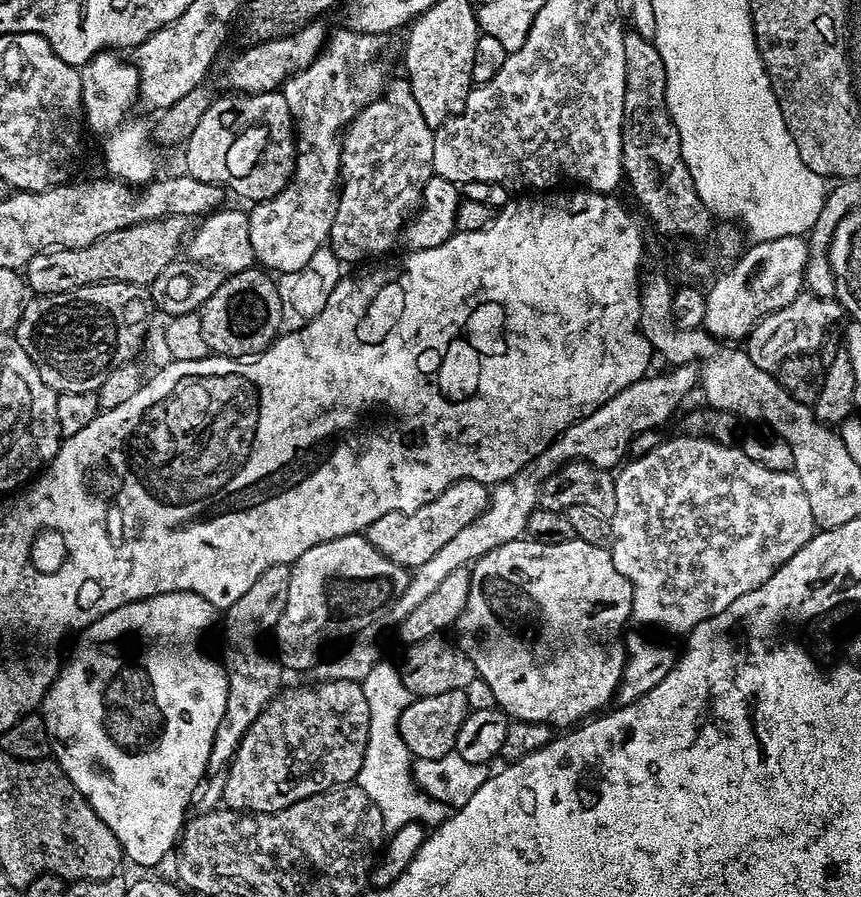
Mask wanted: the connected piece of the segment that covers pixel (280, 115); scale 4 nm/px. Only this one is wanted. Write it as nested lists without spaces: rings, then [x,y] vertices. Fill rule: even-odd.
[[[283,91],[217,95],[212,101],[210,110],[202,114],[198,126],[183,145],[184,168],[187,175],[198,182],[220,185],[229,193],[237,192],[245,196],[248,202],[259,202],[274,198],[292,178],[296,169],[296,133],[290,123],[288,107]]]

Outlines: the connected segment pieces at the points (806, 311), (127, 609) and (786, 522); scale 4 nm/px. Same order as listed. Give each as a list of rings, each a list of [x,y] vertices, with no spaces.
[[[802,294],[790,302],[790,306],[782,306],[782,310],[774,310],[766,314],[746,337],[746,353],[750,362],[766,372],[775,373],[782,362],[795,356],[806,356],[819,353],[828,331],[842,317],[840,301],[835,298],[823,300],[820,296]]]
[[[167,592],[151,596],[145,600],[135,600],[126,606],[118,606],[118,610],[110,610],[102,618],[98,618],[89,628],[79,633],[80,641],[72,652],[72,657],[63,661],[60,675],[48,687],[42,705],[42,715],[46,722],[46,730],[50,730],[52,739],[52,756],[60,769],[68,775],[70,782],[90,802],[90,806],[114,830],[118,842],[124,848],[124,855],[133,860],[140,868],[152,868],[168,851],[177,847],[180,833],[183,832],[186,817],[189,815],[188,803],[193,803],[200,779],[208,772],[210,762],[210,746],[214,742],[214,730],[218,730],[218,722],[222,722],[222,713],[226,710],[226,694],[228,693],[228,675],[224,673],[224,665],[219,659],[211,660],[200,649],[200,631],[218,616],[218,609],[206,598],[193,592]]]
[[[681,435],[674,440],[661,439],[658,448],[645,457],[629,459],[615,473],[618,506],[610,518],[610,551],[618,574],[640,584],[640,604],[652,620],[659,620],[665,629],[677,628],[686,634],[697,622],[722,614],[734,598],[762,586],[810,542],[818,527],[794,471],[766,470],[747,456],[743,447],[732,448],[731,443]]]

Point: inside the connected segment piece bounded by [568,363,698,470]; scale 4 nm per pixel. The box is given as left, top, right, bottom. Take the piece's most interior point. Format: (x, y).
(645, 404)

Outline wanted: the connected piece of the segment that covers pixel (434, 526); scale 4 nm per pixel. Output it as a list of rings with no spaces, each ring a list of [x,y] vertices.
[[[459,480],[454,482],[442,494],[438,494],[426,506],[418,506],[413,512],[391,512],[382,514],[366,530],[366,535],[371,544],[387,560],[401,564],[402,567],[415,570],[422,566],[422,562],[438,554],[454,534],[459,534],[465,526],[470,526],[482,514],[482,510],[488,505],[490,495],[489,485],[477,480]]]

